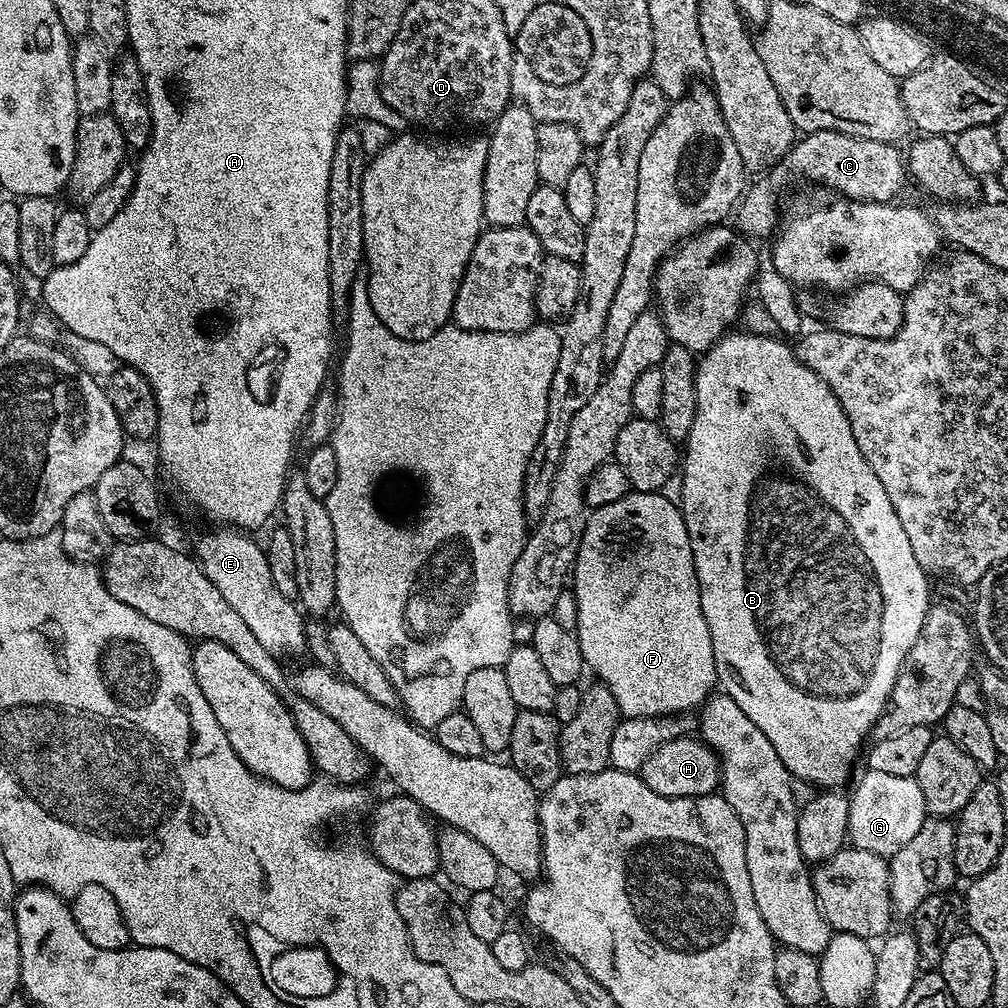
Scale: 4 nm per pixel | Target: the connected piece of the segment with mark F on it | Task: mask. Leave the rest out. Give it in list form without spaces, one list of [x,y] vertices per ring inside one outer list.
[[[635,490],[628,493],[627,496],[618,498],[618,502],[610,502],[601,508],[591,509],[588,513],[588,521],[586,522],[586,530],[582,534],[582,542],[580,548],[576,552],[576,562],[572,566],[570,573],[570,591],[577,600],[577,624],[576,637],[578,638],[578,646],[582,646],[582,658],[589,673],[593,672],[595,679],[599,683],[604,684],[610,690],[610,694],[614,694],[614,702],[618,702],[621,717],[625,716],[675,716],[677,714],[688,714],[693,710],[699,709],[709,696],[713,695],[714,689],[718,684],[716,675],[716,663],[714,662],[714,642],[710,638],[710,626],[706,626],[706,614],[702,614],[702,598],[700,597],[700,587],[698,586],[698,574],[694,570],[694,554],[690,550],[690,534],[686,530],[686,522],[684,521],[684,513],[678,507],[675,499],[667,500],[664,494],[660,492],[637,492]]]

